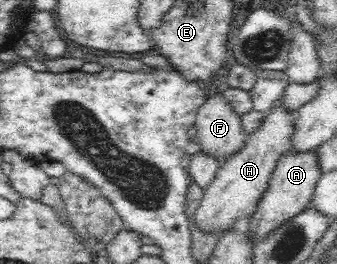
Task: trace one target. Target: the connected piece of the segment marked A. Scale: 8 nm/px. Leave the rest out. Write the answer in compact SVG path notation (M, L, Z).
M289 150L279 158L273 170L269 188L265 191L263 198L259 200L255 213L250 216L247 234L255 240L255 243L309 206L321 174L316 150L304 152Z

